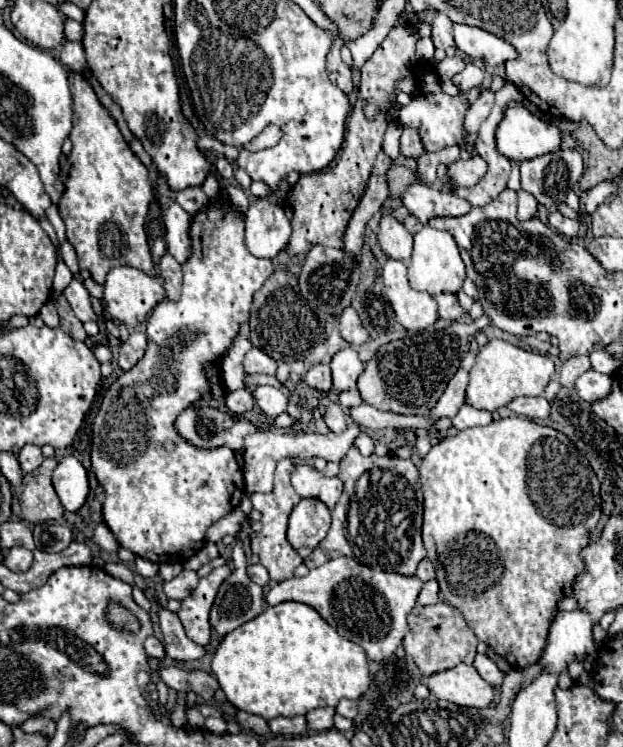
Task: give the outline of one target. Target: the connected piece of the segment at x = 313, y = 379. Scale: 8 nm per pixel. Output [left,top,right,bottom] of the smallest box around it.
[304,365,332,393]

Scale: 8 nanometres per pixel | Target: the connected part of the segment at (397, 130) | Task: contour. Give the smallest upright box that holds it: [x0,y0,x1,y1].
[382,121,402,161]

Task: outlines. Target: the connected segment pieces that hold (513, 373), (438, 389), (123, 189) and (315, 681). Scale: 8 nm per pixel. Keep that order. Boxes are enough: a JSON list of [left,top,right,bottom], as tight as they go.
[[466,339,554,411],[358,315,490,417],[58,73,156,285],[212,601,370,721]]

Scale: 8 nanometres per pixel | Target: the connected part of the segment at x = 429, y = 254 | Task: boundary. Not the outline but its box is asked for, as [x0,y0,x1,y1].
[408,227,466,295]

